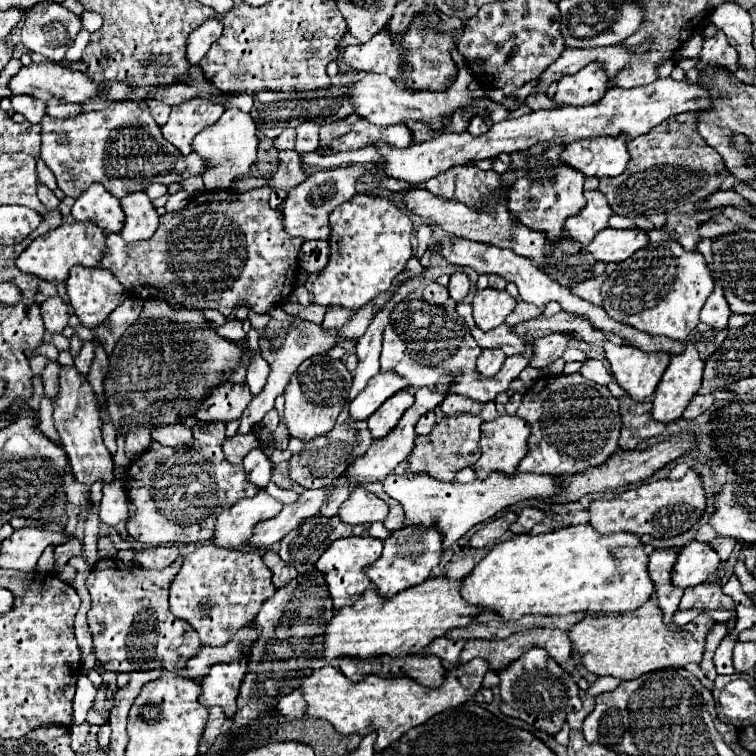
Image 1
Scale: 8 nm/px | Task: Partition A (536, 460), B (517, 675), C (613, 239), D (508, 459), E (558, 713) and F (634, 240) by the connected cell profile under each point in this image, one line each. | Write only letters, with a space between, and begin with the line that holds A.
A
B E
C F
D

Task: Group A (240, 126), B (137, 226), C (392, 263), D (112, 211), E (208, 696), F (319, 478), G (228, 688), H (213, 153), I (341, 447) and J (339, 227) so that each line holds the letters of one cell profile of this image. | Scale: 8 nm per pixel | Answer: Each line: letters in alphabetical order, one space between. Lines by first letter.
A H
B
C J
D
E G
F I

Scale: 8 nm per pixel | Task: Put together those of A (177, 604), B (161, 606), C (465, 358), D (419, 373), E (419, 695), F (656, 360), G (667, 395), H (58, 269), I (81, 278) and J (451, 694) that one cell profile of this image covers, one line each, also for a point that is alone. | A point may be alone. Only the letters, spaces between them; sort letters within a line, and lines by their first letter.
A
B
C D
E J
F
G
H
I

